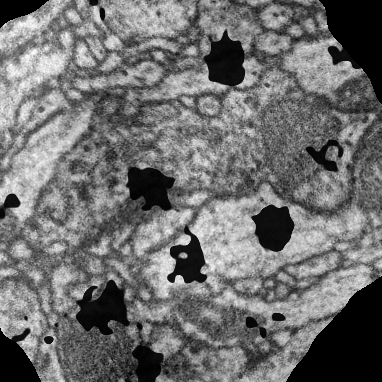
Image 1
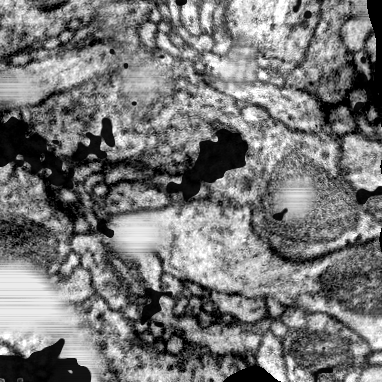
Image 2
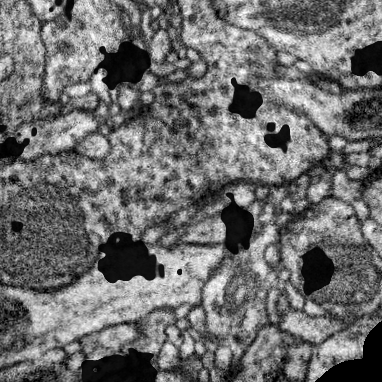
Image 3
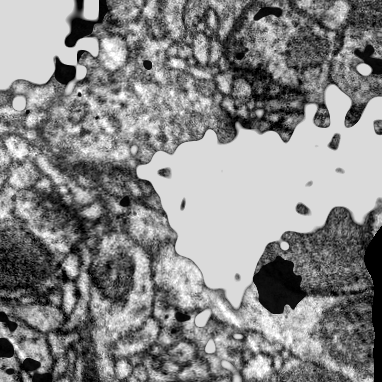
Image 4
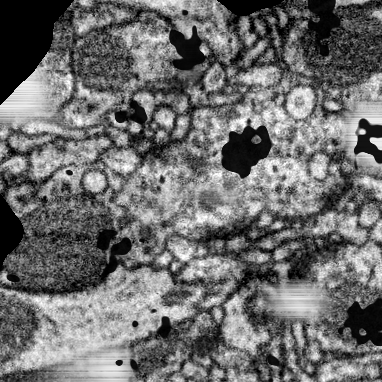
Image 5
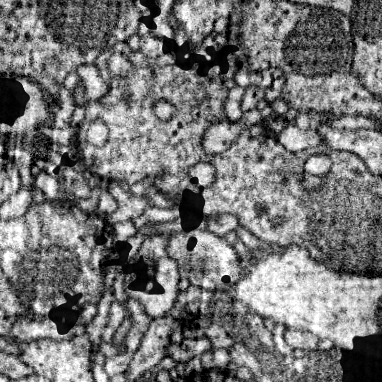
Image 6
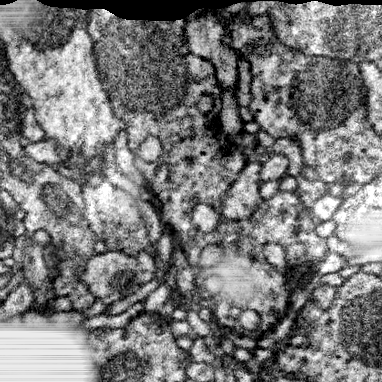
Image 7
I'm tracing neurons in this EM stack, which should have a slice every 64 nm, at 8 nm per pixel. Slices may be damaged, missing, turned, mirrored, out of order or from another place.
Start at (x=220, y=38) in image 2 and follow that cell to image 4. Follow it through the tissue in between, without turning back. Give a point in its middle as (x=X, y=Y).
(x=243, y=91)

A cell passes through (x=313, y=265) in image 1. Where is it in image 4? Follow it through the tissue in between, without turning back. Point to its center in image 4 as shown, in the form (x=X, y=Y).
(x=256, y=344)

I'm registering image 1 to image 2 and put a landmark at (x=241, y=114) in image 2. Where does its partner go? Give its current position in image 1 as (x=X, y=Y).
(x=200, y=109)

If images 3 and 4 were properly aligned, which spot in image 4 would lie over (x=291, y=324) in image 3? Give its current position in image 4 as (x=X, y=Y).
(x=62, y=314)

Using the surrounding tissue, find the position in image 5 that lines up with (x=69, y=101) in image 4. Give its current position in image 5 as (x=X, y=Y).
(x=328, y=151)

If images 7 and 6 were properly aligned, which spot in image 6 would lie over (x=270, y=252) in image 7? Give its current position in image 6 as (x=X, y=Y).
(x=164, y=112)

